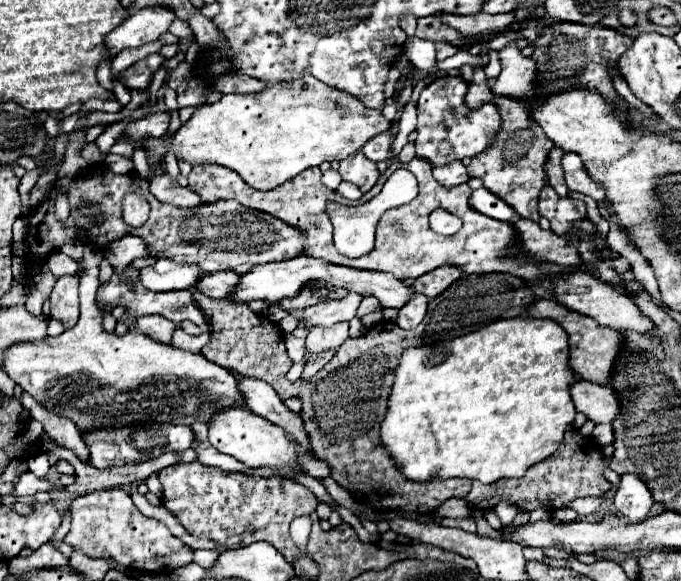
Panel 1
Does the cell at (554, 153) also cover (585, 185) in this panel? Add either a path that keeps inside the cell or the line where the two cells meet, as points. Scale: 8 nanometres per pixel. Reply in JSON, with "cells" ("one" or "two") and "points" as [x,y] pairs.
{"cells":"two","points":[[566,153],[563,154],[563,157],[561,158],[561,168],[564,174],[565,184],[568,188],[568,191]]}

